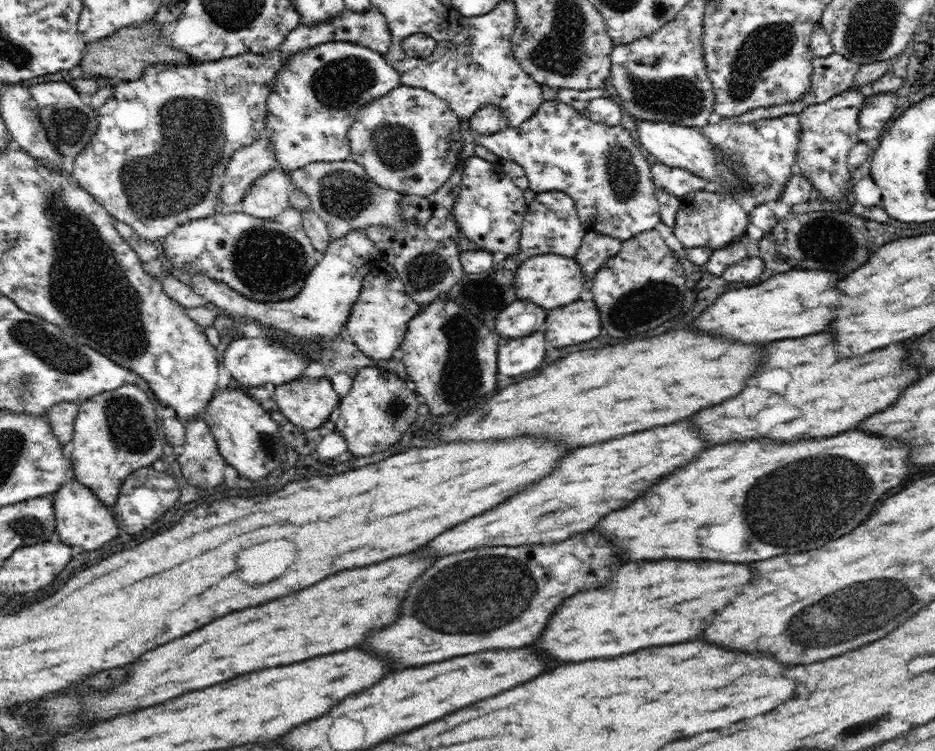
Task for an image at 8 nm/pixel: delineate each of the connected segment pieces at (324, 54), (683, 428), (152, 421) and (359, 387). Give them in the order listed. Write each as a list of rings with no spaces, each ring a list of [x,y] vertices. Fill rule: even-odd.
[[[347,40],[327,42],[290,54],[283,62],[283,70],[274,79],[267,100],[265,133],[270,137],[278,164],[287,172],[310,163],[338,162],[350,155],[348,128],[356,120],[356,112],[370,100],[388,94],[400,85],[398,71],[379,52]]]
[[[690,420],[628,434],[600,446],[578,448],[560,460],[556,472],[544,476],[524,492],[436,536],[432,544],[422,548],[422,556],[448,556],[480,546],[562,542],[578,532],[592,530],[606,514],[640,498],[658,478],[692,462],[706,448],[708,444],[698,436],[698,428]]]
[[[135,384],[100,392],[80,402],[74,422],[71,468],[80,484],[87,486],[109,508],[116,504],[120,486],[135,470],[150,467],[162,456],[154,405]]]
[[[364,366],[353,377],[351,389],[340,401],[340,415],[335,428],[348,442],[348,450],[354,456],[374,454],[374,446],[390,446],[402,438],[418,416],[416,394],[406,387],[406,382],[396,373],[382,367]],[[412,392],[412,394],[410,394]]]

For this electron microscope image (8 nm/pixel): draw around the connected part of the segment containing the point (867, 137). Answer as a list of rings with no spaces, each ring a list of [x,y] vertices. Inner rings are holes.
[[[868,93],[859,114],[858,138],[862,142],[878,140],[886,122],[896,110],[896,93]]]

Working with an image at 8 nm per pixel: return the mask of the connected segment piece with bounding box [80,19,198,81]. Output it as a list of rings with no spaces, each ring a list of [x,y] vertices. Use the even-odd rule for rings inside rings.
[[[152,19],[148,20],[147,23],[142,23],[140,26],[119,28],[112,35],[102,40],[97,40],[95,43],[86,43],[85,49],[81,54],[80,71],[86,72],[86,74],[94,78],[106,77],[113,81],[135,81],[143,75],[146,67],[156,63],[190,66],[198,63],[198,60],[194,60],[187,52],[178,50],[168,44],[161,36],[156,21]]]

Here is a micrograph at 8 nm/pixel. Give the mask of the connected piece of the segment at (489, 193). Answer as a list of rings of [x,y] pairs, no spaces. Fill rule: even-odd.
[[[478,156],[468,157],[463,167],[460,194],[453,206],[453,216],[461,232],[475,242],[478,249],[502,252],[507,257],[522,255],[520,232],[527,208],[523,190],[498,164]]]

